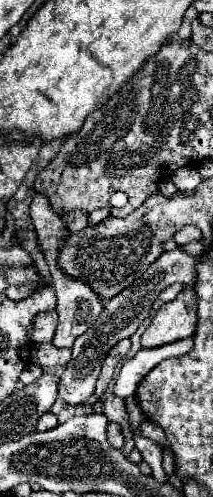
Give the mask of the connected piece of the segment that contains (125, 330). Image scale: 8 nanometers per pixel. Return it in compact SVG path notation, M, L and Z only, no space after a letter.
M176 248L172 252L164 252L130 288L122 290L118 296L114 296L108 302L108 306L102 310L98 320L72 346L72 358L66 364L66 370L62 374L60 386L58 386L58 394L66 404L78 406L94 394L94 386L96 386L96 380L98 380L98 374L102 368L102 360L106 358L108 350L118 340L130 338L136 332L136 328L142 324L142 320L148 318L152 302L158 298L158 294L166 286L170 286L174 282L180 282L184 286L192 286L194 284L194 264L196 264L196 258L184 254L182 248Z

